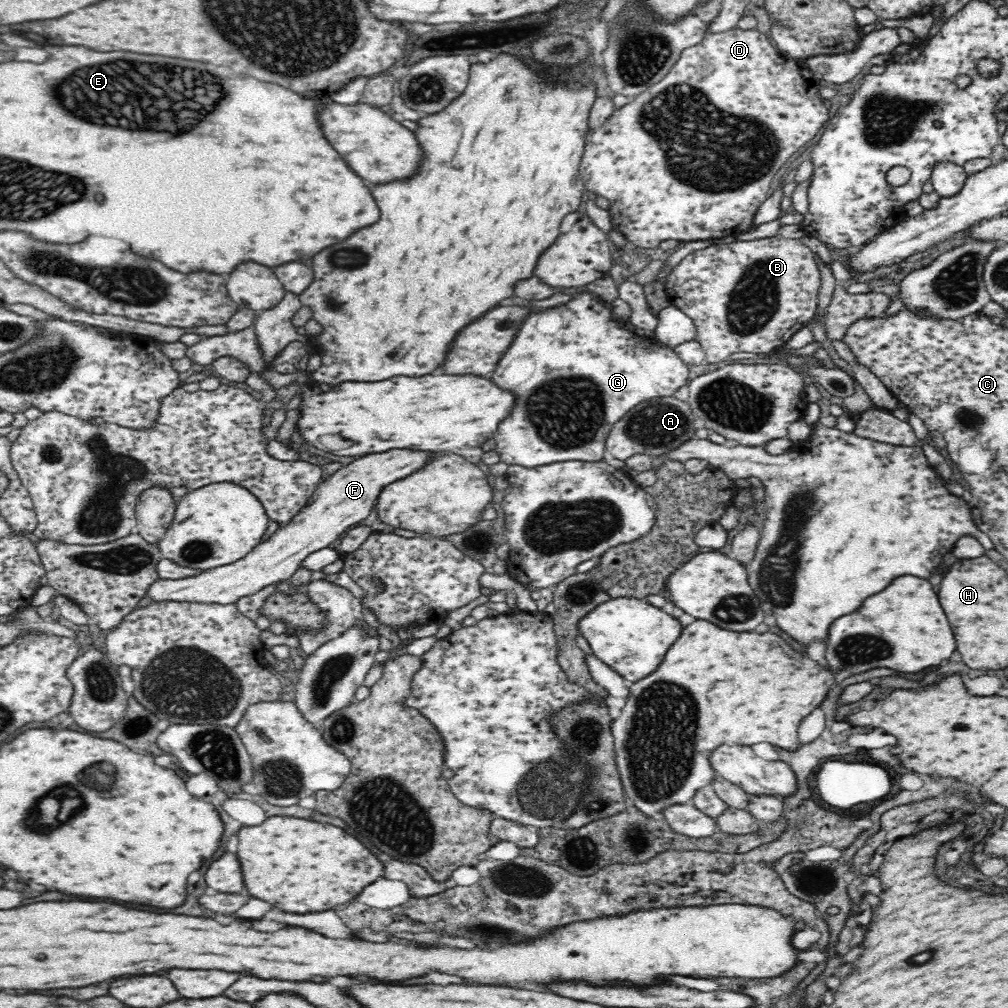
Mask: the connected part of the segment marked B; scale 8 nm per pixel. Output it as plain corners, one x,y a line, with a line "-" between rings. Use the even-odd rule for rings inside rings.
780,234
766,238
757,238
749,241
734,241
728,244
719,244
716,242
714,245
707,248
695,251
686,256
676,266
672,268
672,272
667,276
665,282
665,293
668,297
668,304
675,306
684,312
687,317
692,319
694,329
696,329
696,340
703,348
705,360
710,364
723,364
726,363
726,358
730,354
736,352
770,352
772,350
782,349
788,340
792,338
794,332
798,329
806,327
816,314
816,307
818,304
818,288
820,288
820,272
814,260
814,253
812,250
800,242
800,239
782,237

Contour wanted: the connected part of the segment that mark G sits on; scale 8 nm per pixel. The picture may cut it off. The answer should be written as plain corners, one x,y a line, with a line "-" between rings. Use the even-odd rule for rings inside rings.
578,292
572,294
572,298
560,306
554,308
542,308
532,312
524,322
520,332
514,334
508,350
500,356
500,360
496,362
496,368
492,372
492,378
498,388
502,390
510,390
516,396
514,407
511,408
510,414
506,418
506,422
502,422
498,426
498,432
495,432
495,451
499,454
500,460
506,464
516,464
526,468
534,468
542,466
542,464
552,464
554,462
564,462
564,460
583,460
584,462
598,462
604,458
606,436
612,430
614,424
618,422
628,411
633,410
638,405
660,397
673,396
674,393
685,384
688,384
688,365
680,360
680,357
663,343
657,340
656,336
638,336
631,330
625,328
628,324
627,319
615,317
612,313
611,304
606,303
598,295
593,292

